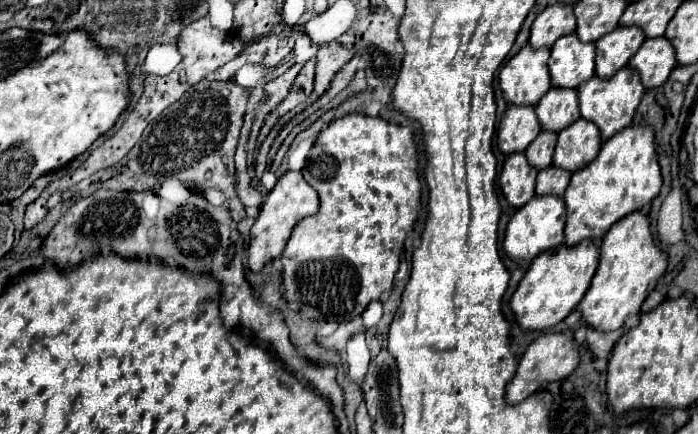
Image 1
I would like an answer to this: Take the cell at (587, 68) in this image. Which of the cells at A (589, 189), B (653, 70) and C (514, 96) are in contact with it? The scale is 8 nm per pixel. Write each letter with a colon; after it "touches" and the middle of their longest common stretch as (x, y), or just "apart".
A: apart
B: apart
C: touches (548, 68)

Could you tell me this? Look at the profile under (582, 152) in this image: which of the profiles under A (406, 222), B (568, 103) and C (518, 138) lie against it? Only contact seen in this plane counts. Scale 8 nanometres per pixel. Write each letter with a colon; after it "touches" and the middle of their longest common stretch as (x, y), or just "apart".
A: apart
B: touches (569, 125)
C: apart

